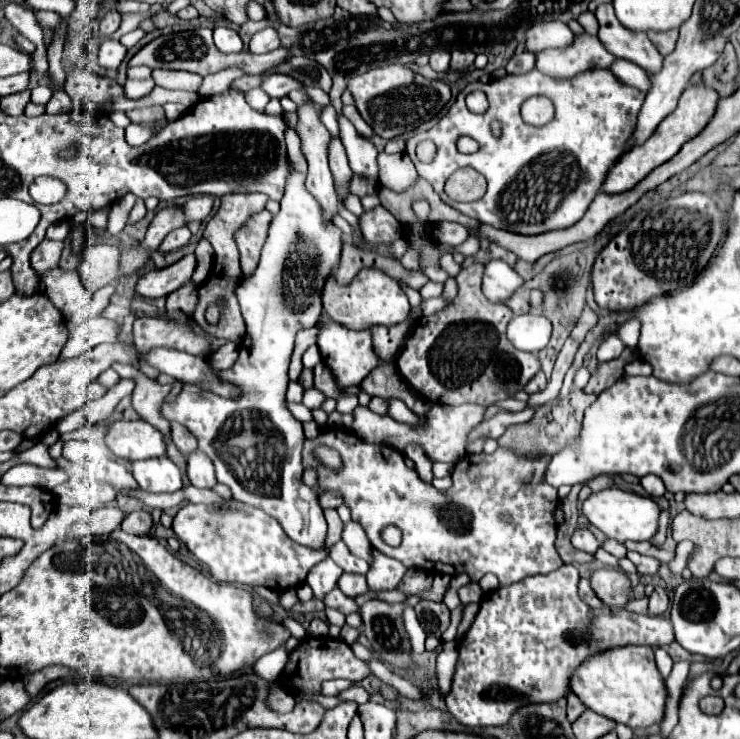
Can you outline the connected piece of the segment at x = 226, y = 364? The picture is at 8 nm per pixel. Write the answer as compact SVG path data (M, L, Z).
M230 341L230 343L222 345L216 353L212 353L212 357L208 359L208 363L214 369L230 369L236 359L238 359L238 343Z

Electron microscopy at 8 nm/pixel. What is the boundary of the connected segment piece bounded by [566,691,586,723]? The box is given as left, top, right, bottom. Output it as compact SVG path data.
M572 691L566 695L566 699L568 699L568 721L572 723L586 709L586 705Z

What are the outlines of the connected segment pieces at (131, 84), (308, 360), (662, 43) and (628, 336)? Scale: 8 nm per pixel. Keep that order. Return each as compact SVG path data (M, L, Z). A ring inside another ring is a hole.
M126 79L126 97L130 99L138 99L138 97L144 97L146 93L150 93L150 89L154 87L154 81L152 79Z
M312 345L312 347L308 347L306 349L306 353L303 354L302 362L304 367L308 367L308 369L312 369L316 363L320 363L320 351L318 351L318 347L316 345Z
M670 29L670 31L648 31L650 41L656 45L656 49L662 55L668 55L674 51L676 39L678 39L678 29Z
M635 318L627 320L618 326L616 332L626 347L635 348L640 335L640 322Z

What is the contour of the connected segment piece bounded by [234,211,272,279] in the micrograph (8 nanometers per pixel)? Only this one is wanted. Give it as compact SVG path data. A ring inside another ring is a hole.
M268 211L254 213L238 229L238 233L234 233L234 241L236 241L238 251L240 251L240 267L242 267L244 279L252 277L254 269L258 267L260 251L262 251L262 245L266 241L266 233L268 233L268 227L270 227L270 217L272 215Z

